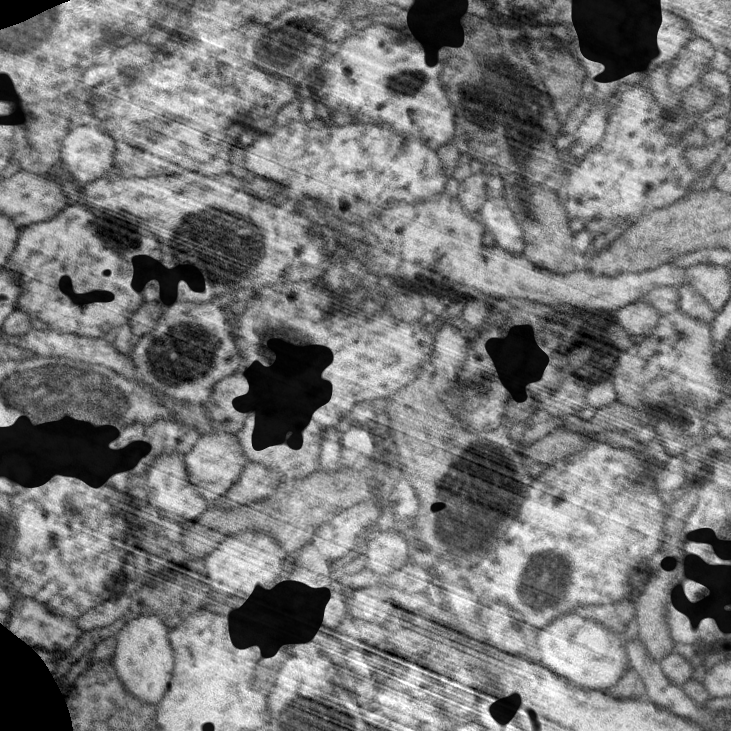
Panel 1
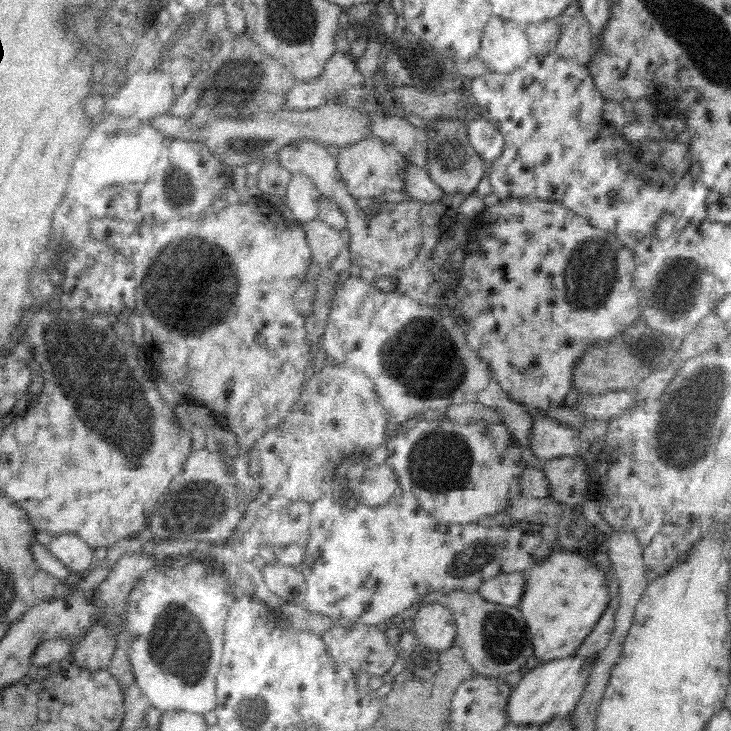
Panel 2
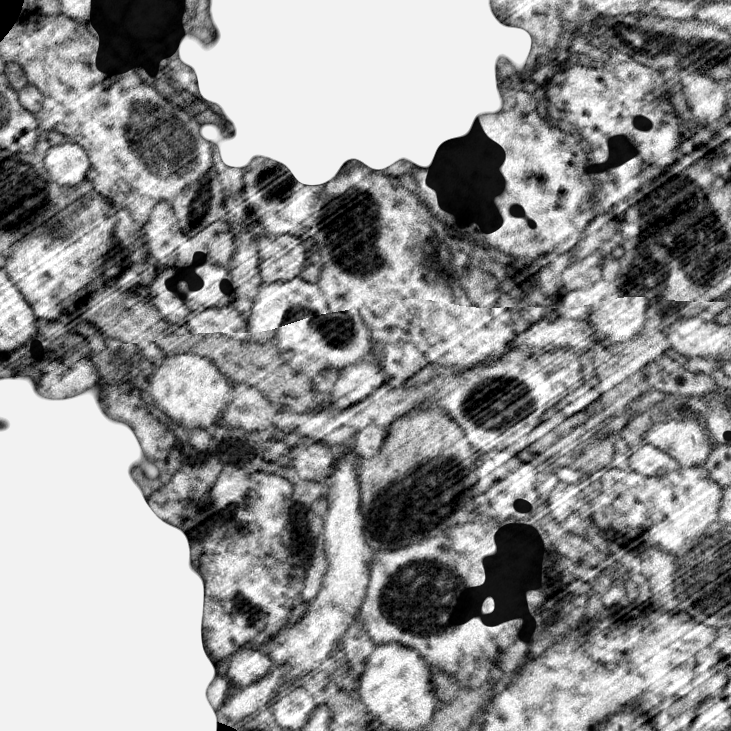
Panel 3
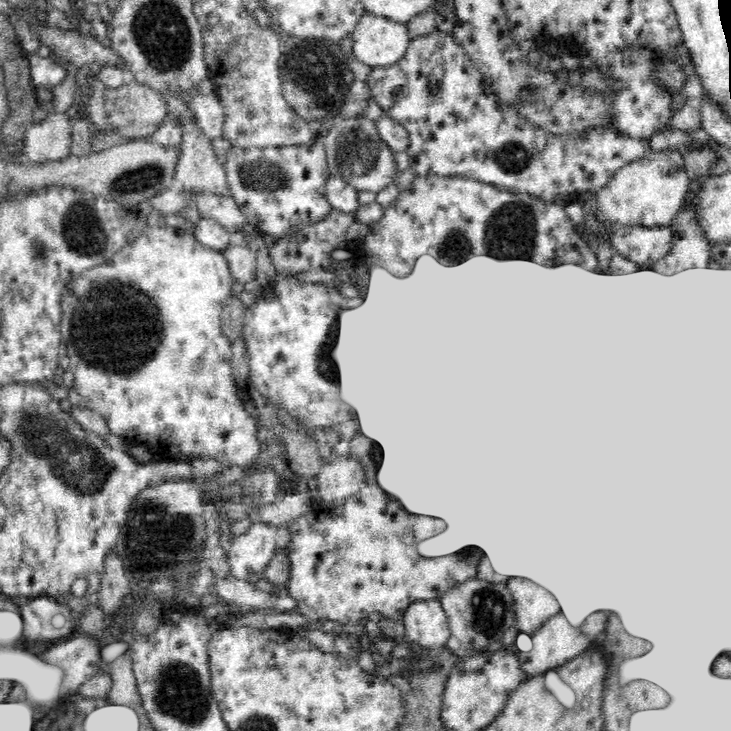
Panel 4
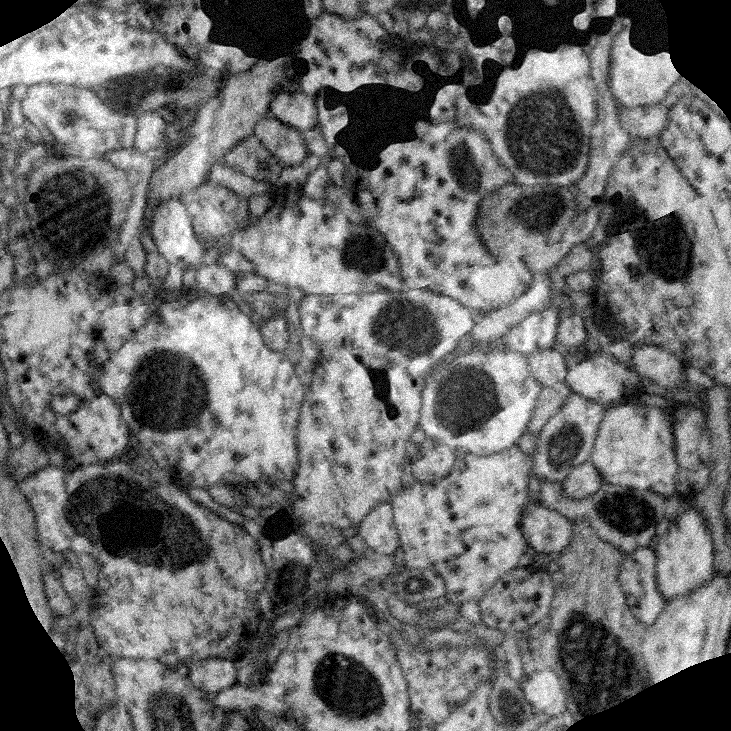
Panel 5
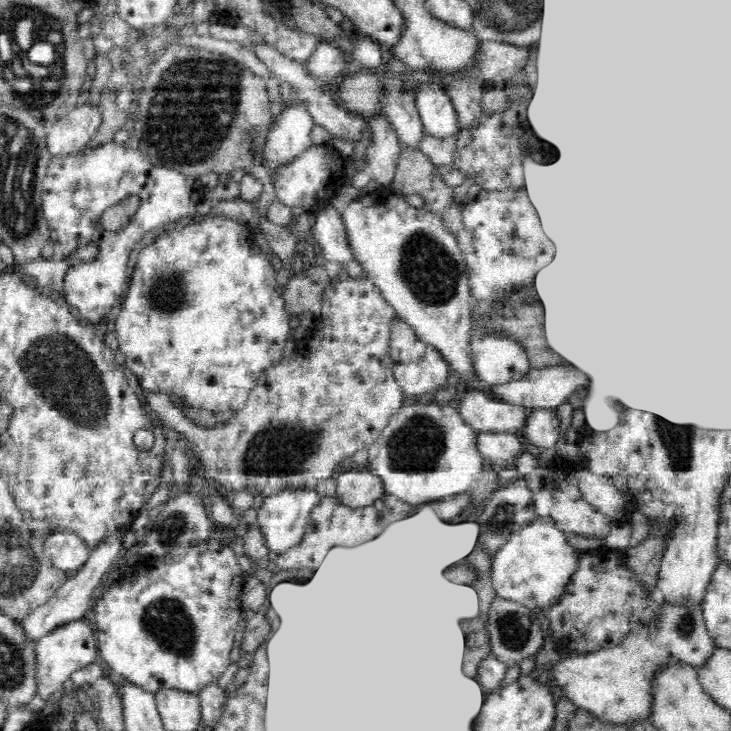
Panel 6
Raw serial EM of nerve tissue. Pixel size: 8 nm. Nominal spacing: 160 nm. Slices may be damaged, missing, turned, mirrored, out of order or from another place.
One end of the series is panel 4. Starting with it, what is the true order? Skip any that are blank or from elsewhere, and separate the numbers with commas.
4, 2, 5, 6, 3, 1

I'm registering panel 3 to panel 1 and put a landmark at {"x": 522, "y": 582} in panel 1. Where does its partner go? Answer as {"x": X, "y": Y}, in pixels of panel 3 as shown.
{"x": 398, "y": 578}

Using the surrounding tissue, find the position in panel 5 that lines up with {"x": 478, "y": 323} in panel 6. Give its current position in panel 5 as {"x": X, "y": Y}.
{"x": 429, "y": 275}

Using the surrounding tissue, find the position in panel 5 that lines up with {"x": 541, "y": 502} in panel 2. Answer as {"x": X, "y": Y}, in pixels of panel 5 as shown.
{"x": 577, "y": 371}

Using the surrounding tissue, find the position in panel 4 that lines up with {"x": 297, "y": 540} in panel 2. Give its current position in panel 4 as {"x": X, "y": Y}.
{"x": 267, "y": 561}

